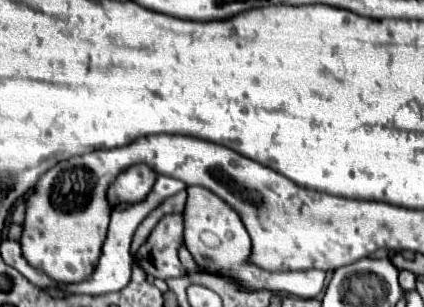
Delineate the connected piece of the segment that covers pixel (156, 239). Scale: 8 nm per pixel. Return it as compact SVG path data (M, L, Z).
M182 213L166 215L150 233L148 241L138 249L136 261L150 277L164 281L180 277L186 273L178 259L178 247L182 243Z

